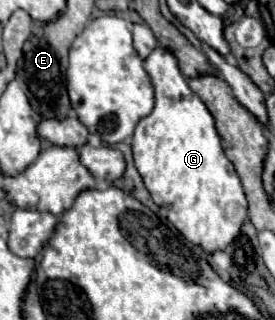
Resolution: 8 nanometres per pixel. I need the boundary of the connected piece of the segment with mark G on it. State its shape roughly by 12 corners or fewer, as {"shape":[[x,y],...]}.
{"shape":[[169,49],[143,61],[155,107],[135,167],[191,243],[247,219],[215,119]]}

